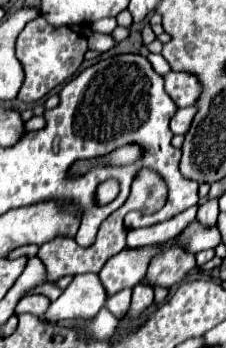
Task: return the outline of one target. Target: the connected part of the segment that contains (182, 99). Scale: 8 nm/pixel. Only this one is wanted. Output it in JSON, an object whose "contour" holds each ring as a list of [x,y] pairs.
{"contour":[[[170,71],[166,77],[166,93],[172,95],[178,107],[194,105],[200,99],[200,81],[196,75],[188,75],[188,71]]]}

